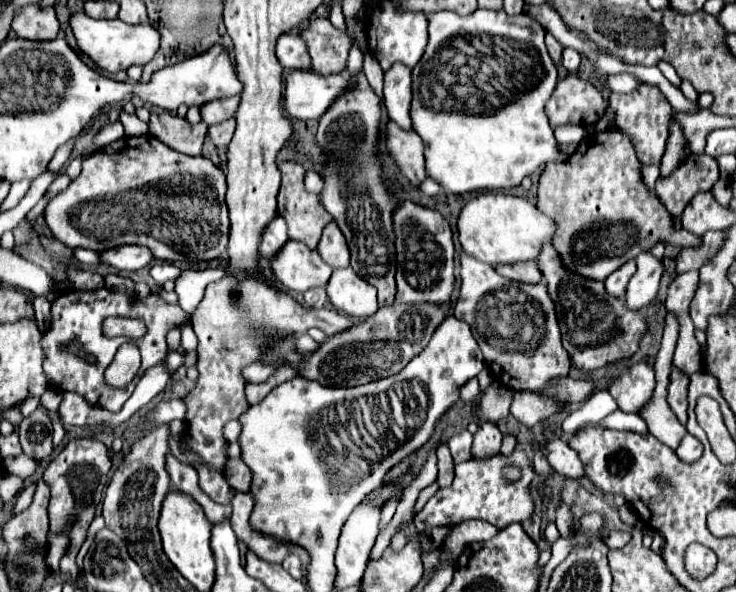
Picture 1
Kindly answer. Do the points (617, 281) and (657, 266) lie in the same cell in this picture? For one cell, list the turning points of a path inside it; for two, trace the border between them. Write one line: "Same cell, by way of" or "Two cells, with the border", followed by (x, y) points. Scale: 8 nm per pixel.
Two cells, with the border (624, 300), (627, 285), (629, 284), (631, 277), (633, 277), (636, 271), (635, 260)

